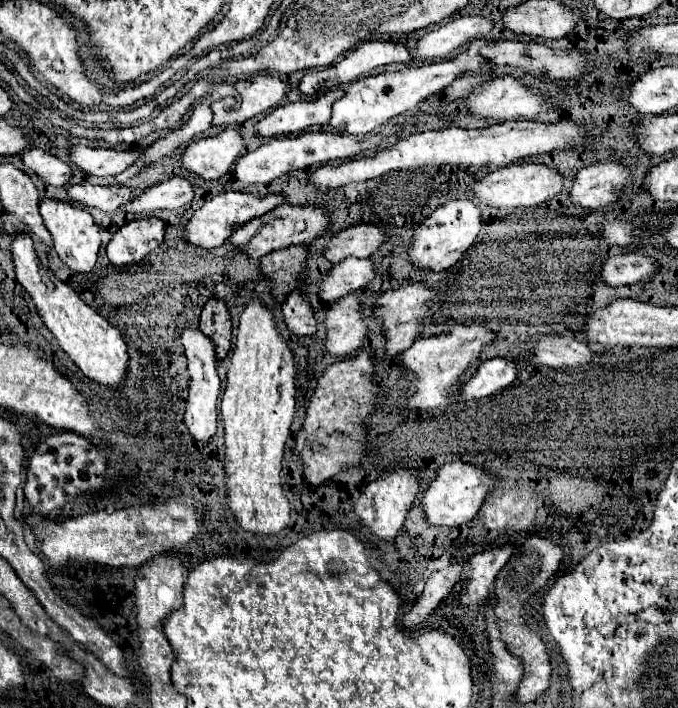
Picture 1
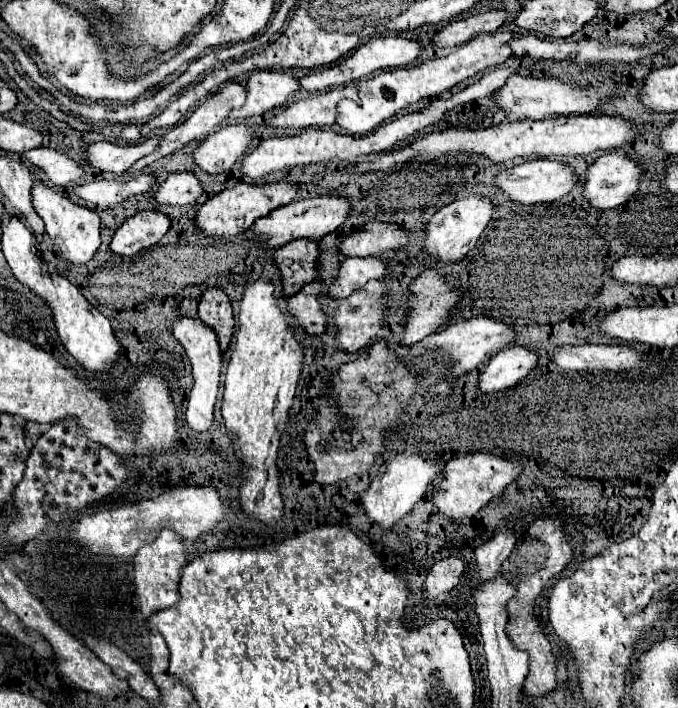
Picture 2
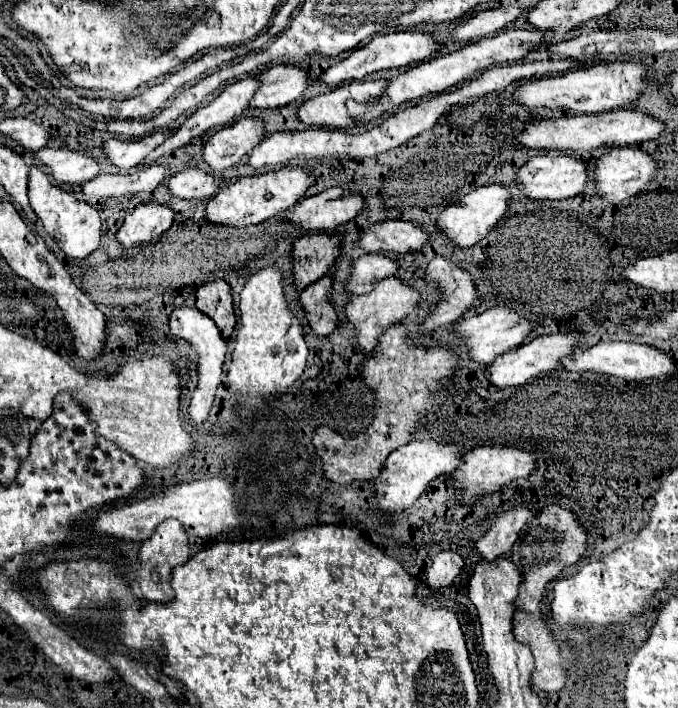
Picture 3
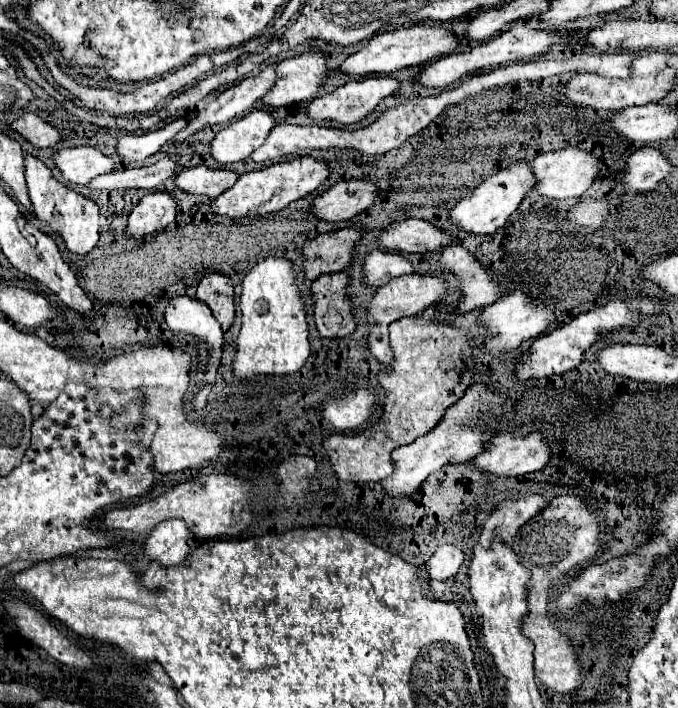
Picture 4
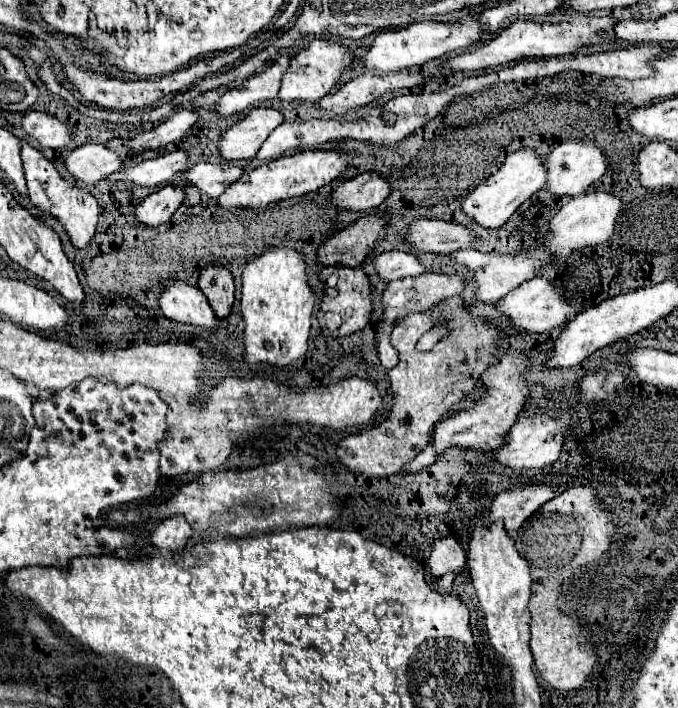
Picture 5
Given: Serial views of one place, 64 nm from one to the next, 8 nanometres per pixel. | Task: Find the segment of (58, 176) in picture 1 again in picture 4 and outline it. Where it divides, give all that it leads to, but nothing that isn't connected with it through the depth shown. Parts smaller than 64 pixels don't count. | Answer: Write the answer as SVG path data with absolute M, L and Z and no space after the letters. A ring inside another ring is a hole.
M90 146L58 150L52 154L52 160L66 182L82 186L86 186L92 178L114 170L114 160Z

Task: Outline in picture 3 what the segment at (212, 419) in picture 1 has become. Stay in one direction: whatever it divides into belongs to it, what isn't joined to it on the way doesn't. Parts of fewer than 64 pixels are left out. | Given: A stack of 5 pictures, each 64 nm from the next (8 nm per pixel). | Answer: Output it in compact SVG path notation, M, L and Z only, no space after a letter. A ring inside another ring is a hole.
M176 308L170 316L170 332L176 338L186 340L196 354L196 362L198 362L198 386L196 392L192 394L188 412L192 422L196 424L204 424L208 420L210 414L210 406L214 402L216 396L216 388L220 384L220 374L222 374L222 364L224 364L224 356L226 356L226 342L220 338L220 330L216 328L214 322L210 322L208 316L204 316L198 308Z

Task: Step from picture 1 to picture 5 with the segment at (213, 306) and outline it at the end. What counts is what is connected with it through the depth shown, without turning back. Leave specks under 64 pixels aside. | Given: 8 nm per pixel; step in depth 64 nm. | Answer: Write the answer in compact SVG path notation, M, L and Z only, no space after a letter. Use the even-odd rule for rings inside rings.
M208 266L198 280L198 288L208 298L214 314L222 320L230 316L234 304L234 282L232 274L220 266Z

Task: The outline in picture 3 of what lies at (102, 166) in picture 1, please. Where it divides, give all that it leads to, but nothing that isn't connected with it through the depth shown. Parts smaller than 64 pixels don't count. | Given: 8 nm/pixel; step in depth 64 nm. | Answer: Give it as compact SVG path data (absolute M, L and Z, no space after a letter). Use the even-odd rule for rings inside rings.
M168 132L148 134L146 138L134 140L134 142L120 142L116 138L110 138L110 140L102 142L102 148L104 148L104 154L110 160L110 164L118 166L120 170L130 170L130 168L138 166L166 138L168 138Z

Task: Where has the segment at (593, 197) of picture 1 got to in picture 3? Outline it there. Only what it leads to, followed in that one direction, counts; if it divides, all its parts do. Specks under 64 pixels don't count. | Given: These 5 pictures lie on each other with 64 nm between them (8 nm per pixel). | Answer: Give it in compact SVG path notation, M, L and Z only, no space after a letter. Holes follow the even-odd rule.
M612 148L604 156L600 156L594 164L594 192L606 202L606 204L620 204L628 200L630 196L636 196L646 184L652 182L656 174L656 162L650 154L638 150L638 148Z

